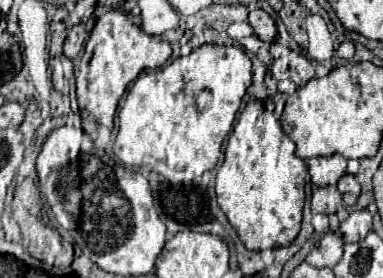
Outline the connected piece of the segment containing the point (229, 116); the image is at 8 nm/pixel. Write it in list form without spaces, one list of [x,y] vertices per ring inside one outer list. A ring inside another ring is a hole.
[[[203,44],[189,56],[179,56],[169,66],[155,72],[141,72],[127,92],[125,104],[119,108],[119,134],[113,146],[115,156],[133,168],[147,166],[165,176],[171,184],[191,184],[205,170],[215,168],[225,136],[228,136],[241,100],[251,86],[251,60],[237,46]]]

